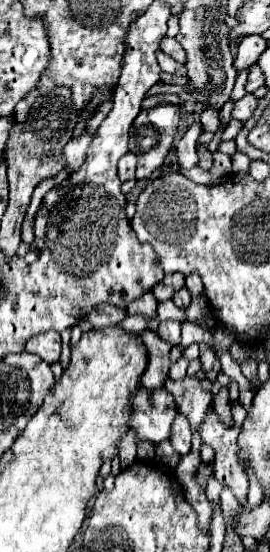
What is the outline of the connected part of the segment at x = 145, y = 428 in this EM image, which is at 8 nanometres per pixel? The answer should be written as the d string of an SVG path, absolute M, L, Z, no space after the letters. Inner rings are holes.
M139 388L133 394L133 414L129 426L135 428L139 440L159 444L171 436L171 424L177 416L177 406L165 388Z

